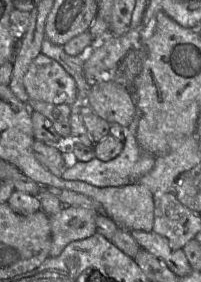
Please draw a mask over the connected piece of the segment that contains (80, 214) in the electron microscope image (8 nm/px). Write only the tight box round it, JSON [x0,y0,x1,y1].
[49,206,96,257]

